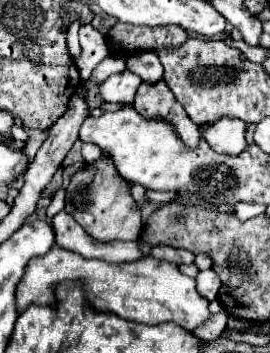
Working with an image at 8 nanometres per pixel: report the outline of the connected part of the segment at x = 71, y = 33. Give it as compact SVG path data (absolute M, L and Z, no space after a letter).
M75 19L69 26L67 31L67 45L69 49L70 55L77 59L81 54L81 47L78 40L78 31L80 28L80 21L79 19Z

